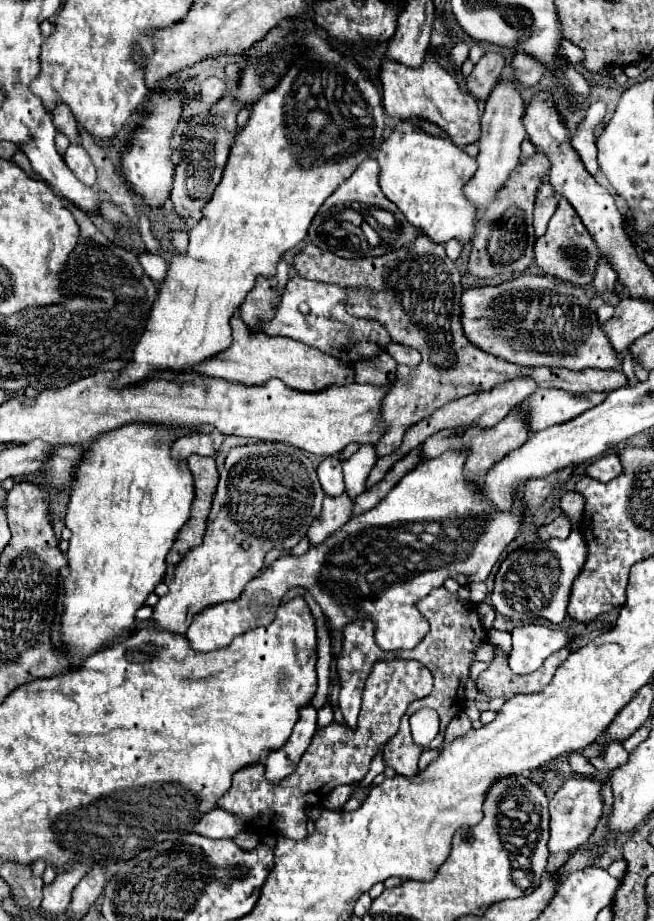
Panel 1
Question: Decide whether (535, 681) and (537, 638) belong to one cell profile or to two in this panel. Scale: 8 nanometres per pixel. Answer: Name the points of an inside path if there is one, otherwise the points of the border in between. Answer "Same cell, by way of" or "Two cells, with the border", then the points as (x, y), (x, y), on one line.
Two cells, with the border (508, 653), (508, 663), (515, 674), (531, 674), (531, 672), (538, 670), (551, 654), (558, 652), (563, 646), (566, 646), (571, 635)

